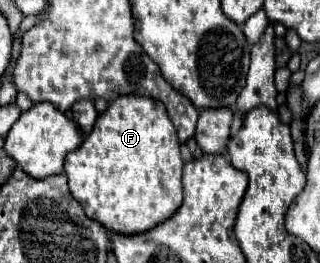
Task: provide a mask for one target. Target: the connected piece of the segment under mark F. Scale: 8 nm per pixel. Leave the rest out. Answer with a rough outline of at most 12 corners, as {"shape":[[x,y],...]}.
{"shape":[[117,97],[65,157],[71,195],[111,233],[183,201],[163,103]]}

